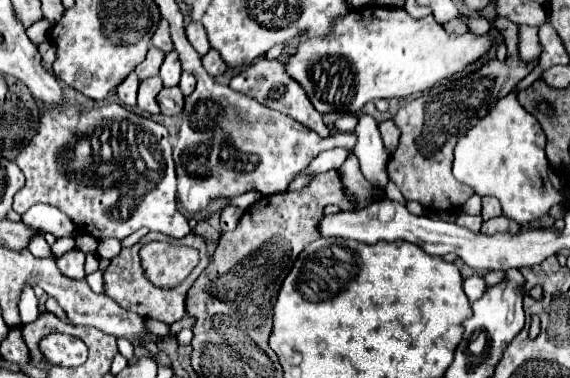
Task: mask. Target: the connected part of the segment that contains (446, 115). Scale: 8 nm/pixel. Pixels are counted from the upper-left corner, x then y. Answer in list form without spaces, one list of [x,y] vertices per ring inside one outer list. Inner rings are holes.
[[[497,18],[495,28],[505,36],[509,54],[507,62],[491,60],[475,74],[469,74],[455,82],[437,84],[431,90],[423,92],[421,98],[399,108],[399,112],[395,114],[393,122],[401,130],[401,138],[397,150],[389,158],[387,170],[389,178],[397,184],[405,200],[415,200],[425,208],[435,211],[450,211],[459,210],[474,194],[471,187],[453,178],[451,164],[453,164],[455,142],[491,110],[493,106],[491,100],[499,100],[501,96],[505,96],[509,90],[517,86],[517,82],[521,82],[537,66],[537,62],[525,64],[519,60],[517,26],[511,20]],[[423,142],[437,142],[437,151],[431,152],[431,148]]]

